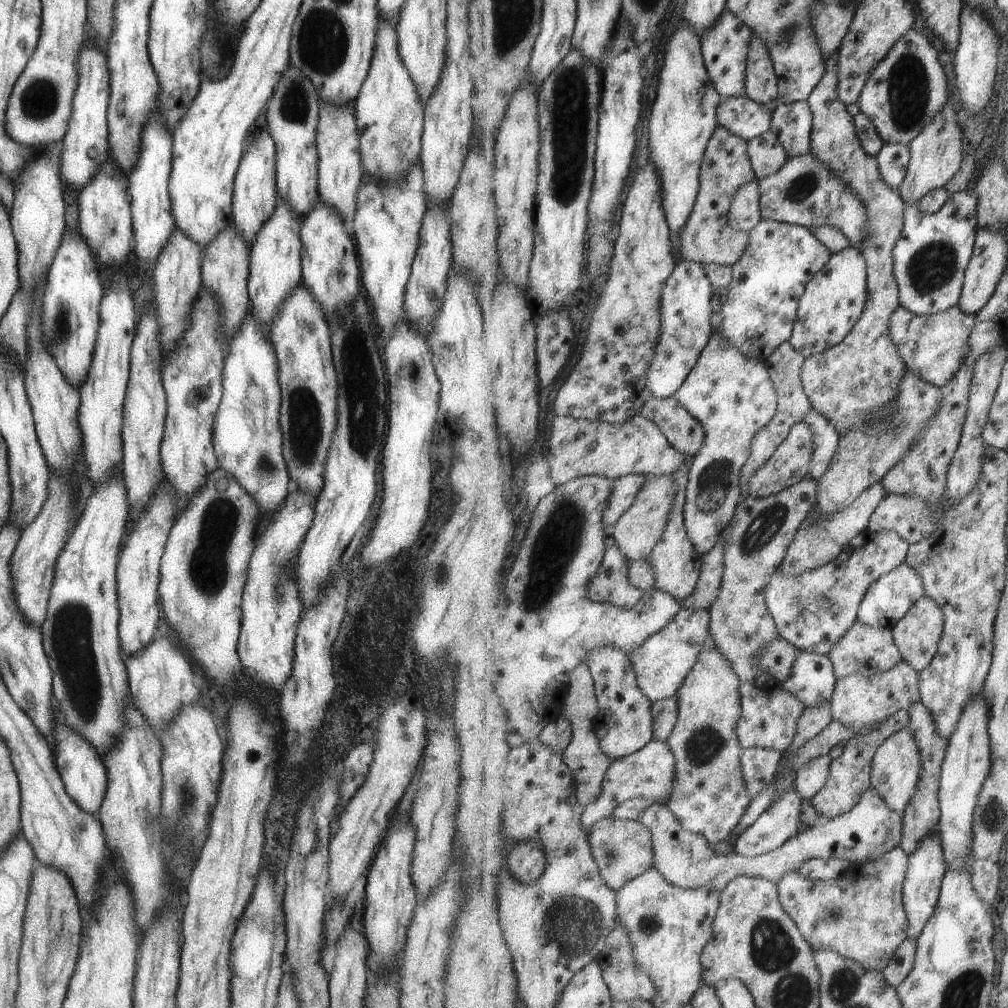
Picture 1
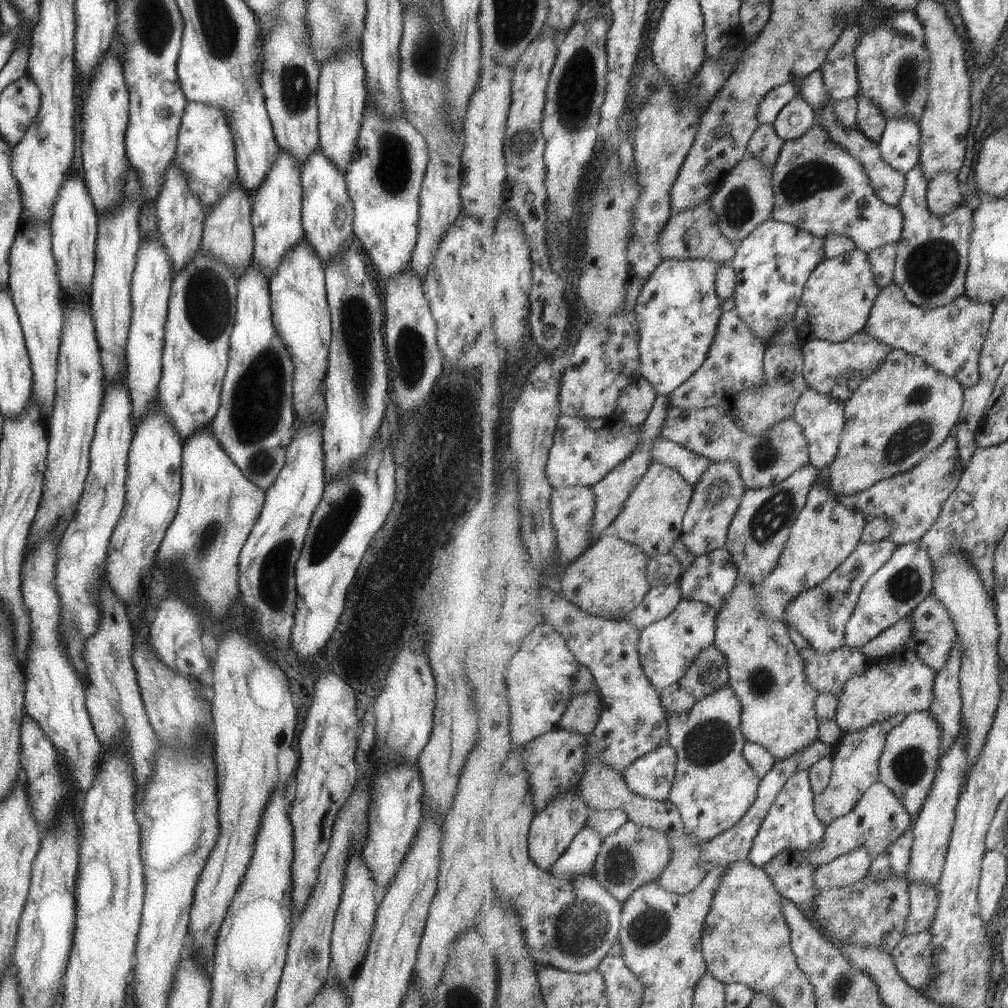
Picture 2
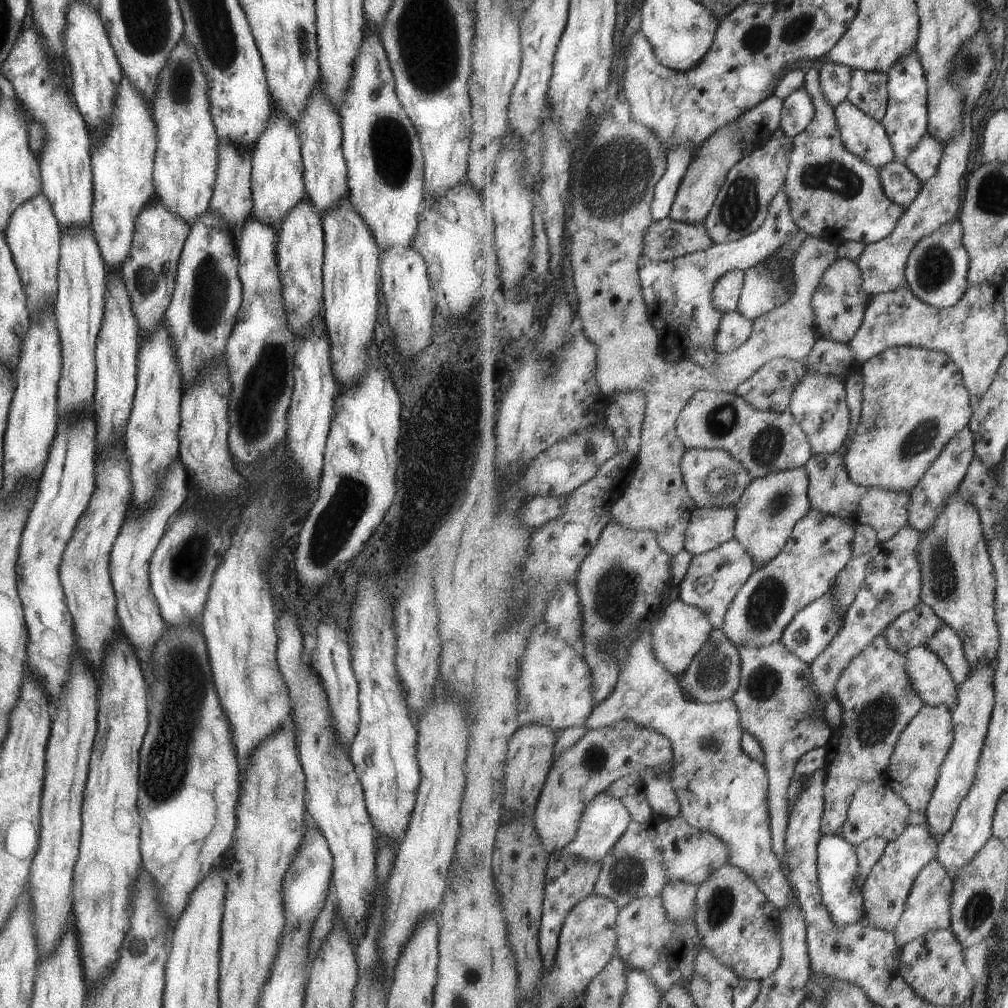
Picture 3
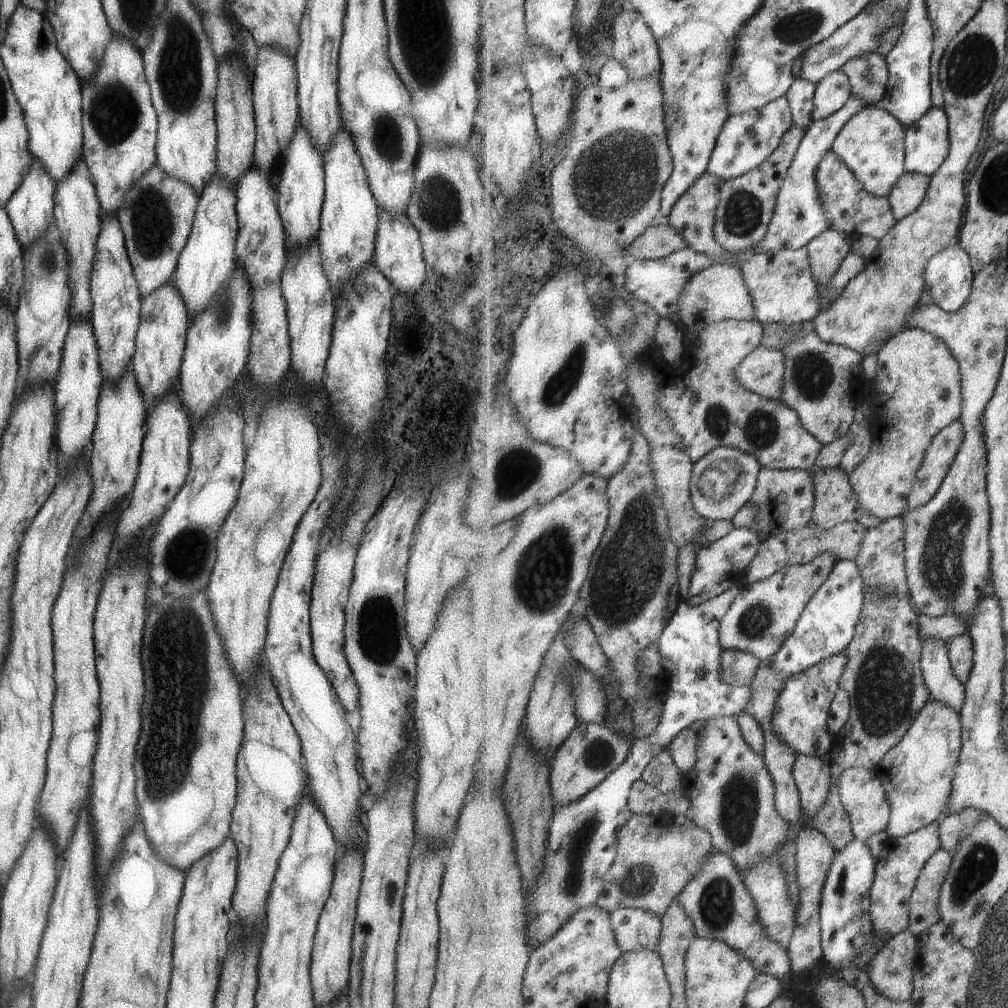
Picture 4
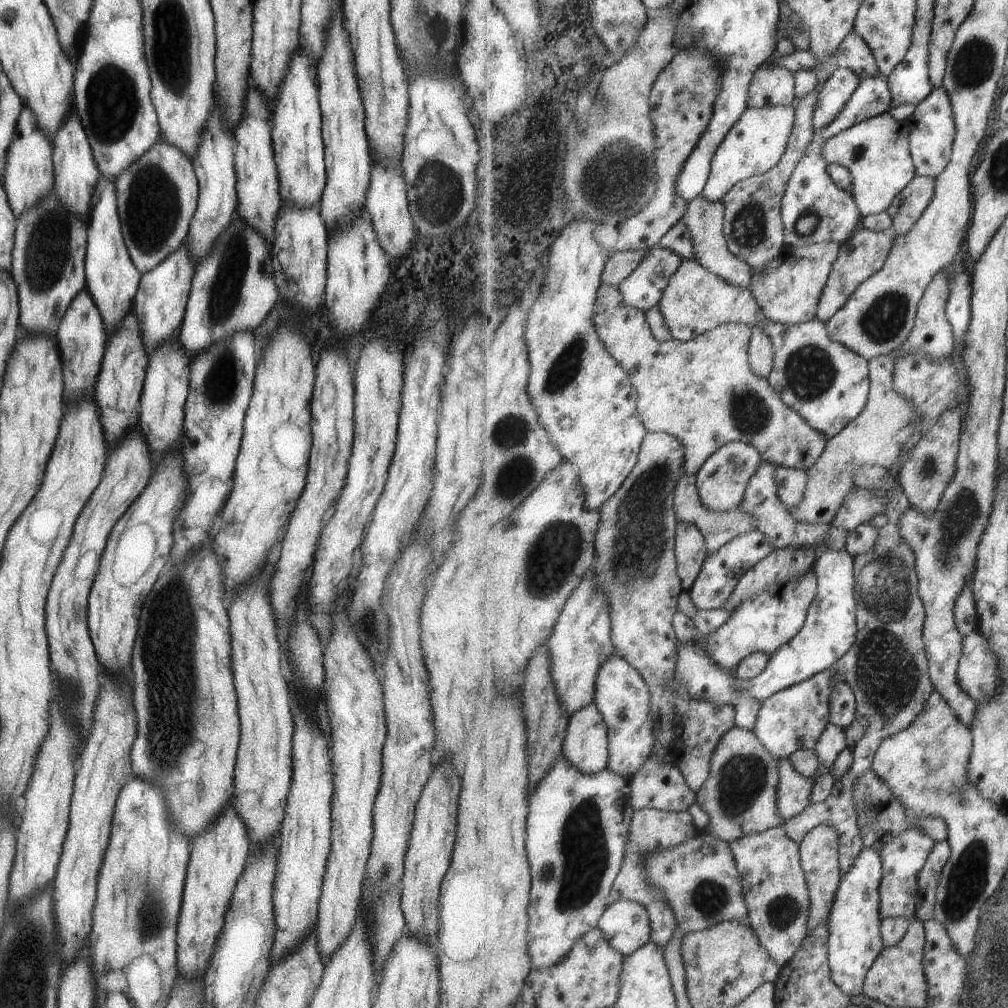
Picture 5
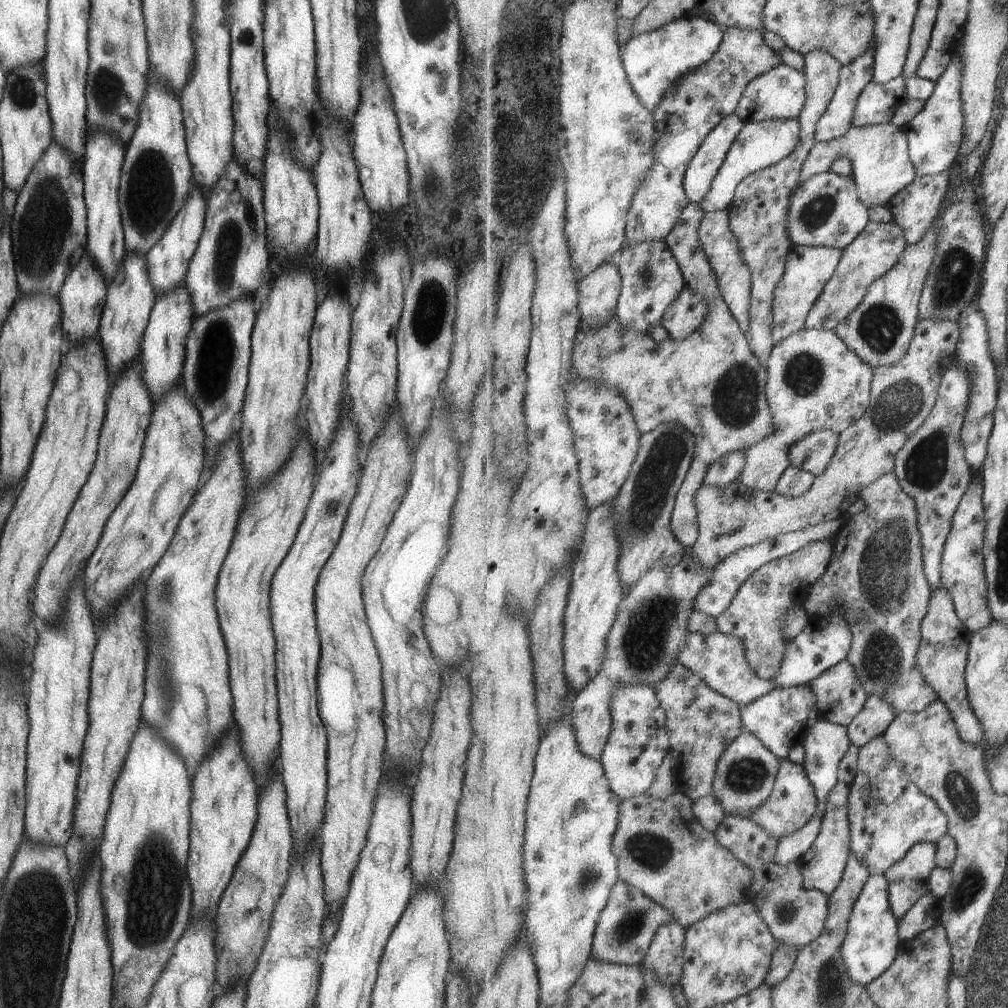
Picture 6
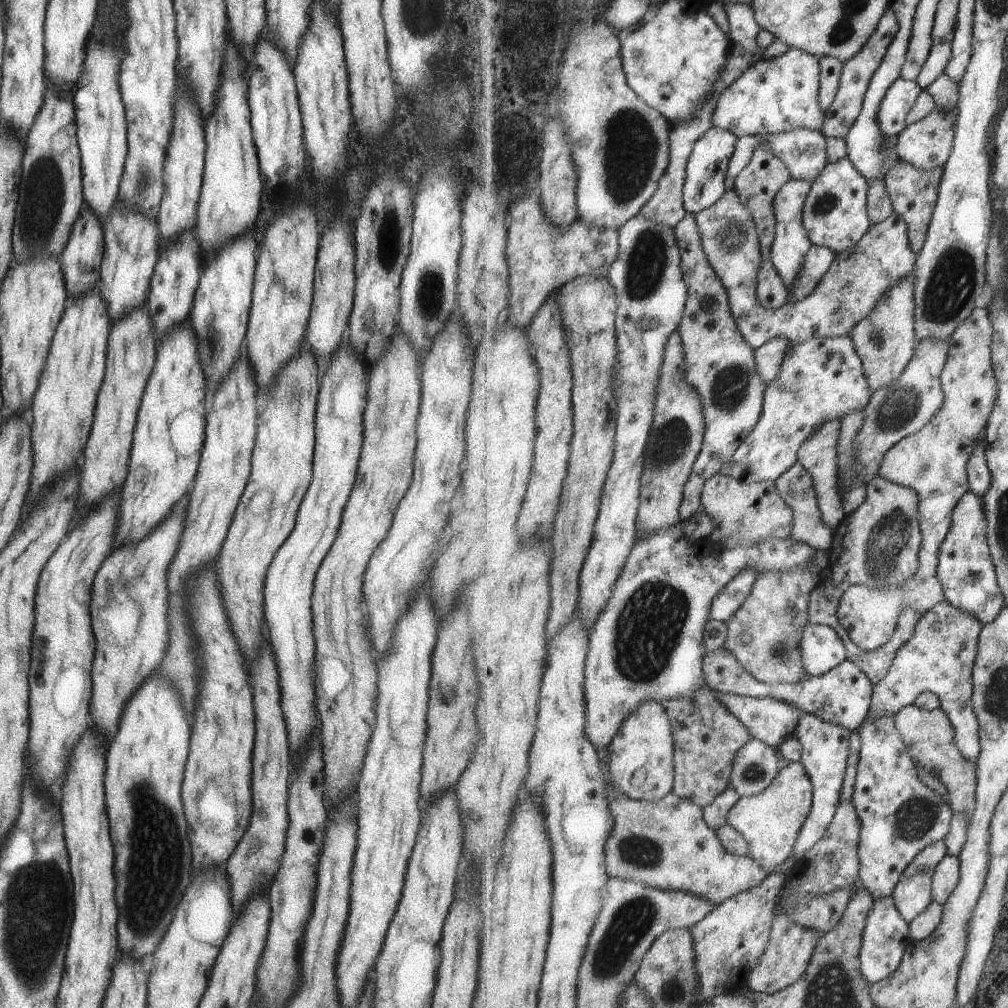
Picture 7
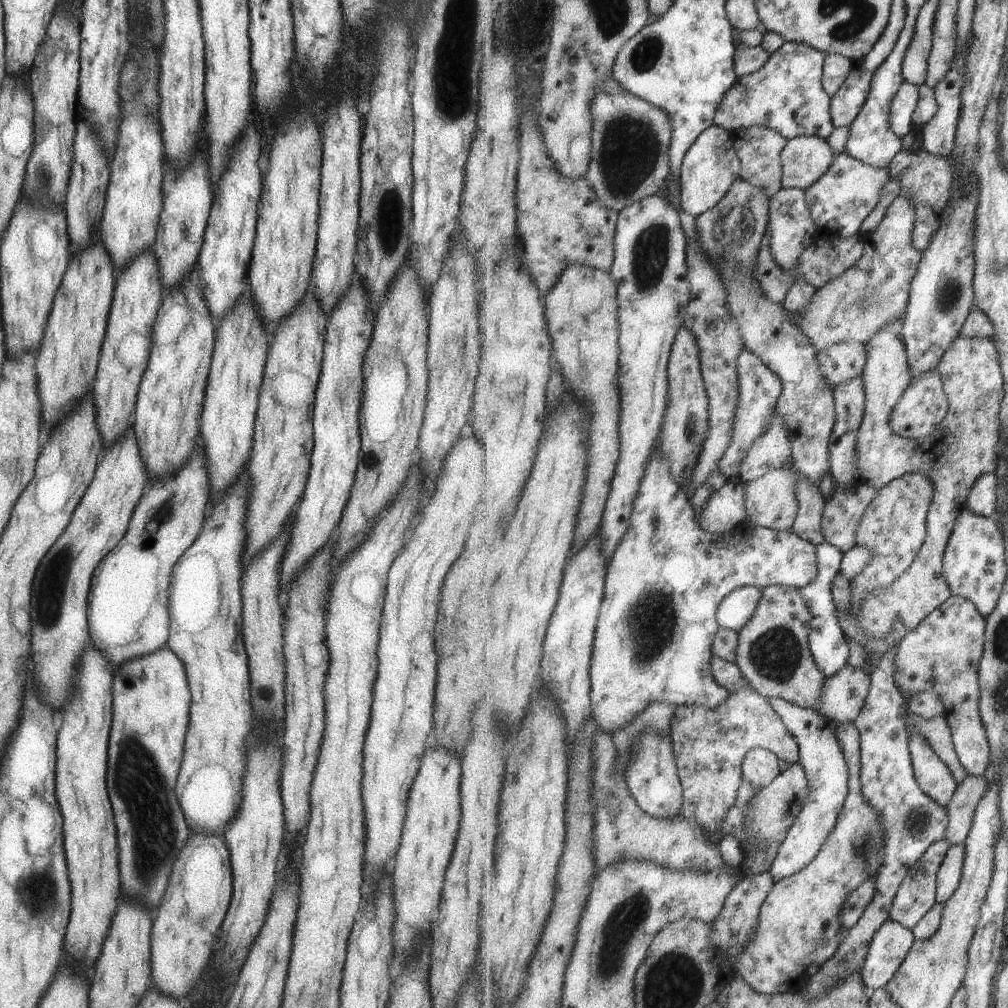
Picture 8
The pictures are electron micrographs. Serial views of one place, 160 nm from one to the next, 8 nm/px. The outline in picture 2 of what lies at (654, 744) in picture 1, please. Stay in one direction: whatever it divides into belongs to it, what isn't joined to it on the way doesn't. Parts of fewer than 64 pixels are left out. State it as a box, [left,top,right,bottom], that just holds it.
[548,744,678,877]

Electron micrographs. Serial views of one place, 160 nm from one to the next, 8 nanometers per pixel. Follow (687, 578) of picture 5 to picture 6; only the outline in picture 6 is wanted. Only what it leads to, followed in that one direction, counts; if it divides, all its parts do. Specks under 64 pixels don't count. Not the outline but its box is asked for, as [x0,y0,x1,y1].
[574,203,840,560]

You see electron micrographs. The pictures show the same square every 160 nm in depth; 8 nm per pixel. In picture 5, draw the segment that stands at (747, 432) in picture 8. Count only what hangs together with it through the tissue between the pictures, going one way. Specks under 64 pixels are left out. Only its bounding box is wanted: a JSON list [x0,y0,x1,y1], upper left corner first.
[751,243,841,326]

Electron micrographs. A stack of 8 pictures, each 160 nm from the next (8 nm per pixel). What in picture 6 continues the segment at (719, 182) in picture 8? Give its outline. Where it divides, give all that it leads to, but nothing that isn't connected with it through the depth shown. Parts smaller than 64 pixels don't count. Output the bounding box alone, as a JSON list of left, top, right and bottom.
[684,113,745,205]

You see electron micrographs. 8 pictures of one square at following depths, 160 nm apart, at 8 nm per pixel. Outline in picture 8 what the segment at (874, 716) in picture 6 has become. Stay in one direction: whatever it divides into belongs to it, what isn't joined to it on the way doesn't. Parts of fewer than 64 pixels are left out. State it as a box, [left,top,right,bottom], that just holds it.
[896,595,992,777]

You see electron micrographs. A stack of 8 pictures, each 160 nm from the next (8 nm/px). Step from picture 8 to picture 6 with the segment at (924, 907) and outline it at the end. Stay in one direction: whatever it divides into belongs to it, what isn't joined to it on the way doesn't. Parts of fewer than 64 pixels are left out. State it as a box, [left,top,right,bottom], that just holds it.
[886,842,937,920]

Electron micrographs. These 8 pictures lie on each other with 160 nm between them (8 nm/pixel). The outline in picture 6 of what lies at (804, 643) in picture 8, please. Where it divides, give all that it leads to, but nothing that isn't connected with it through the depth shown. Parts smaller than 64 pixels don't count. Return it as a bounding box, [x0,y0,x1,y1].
[716,541,833,681]

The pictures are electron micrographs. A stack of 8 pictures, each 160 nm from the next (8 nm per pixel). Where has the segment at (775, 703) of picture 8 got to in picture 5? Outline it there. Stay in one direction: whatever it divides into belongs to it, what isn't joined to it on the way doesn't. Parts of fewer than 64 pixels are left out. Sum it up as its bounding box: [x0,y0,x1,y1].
[814,723,848,777]

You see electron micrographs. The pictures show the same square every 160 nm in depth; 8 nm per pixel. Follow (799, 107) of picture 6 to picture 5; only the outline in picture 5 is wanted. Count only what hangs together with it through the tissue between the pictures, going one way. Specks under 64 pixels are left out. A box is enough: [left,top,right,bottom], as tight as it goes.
[748,63,796,110]

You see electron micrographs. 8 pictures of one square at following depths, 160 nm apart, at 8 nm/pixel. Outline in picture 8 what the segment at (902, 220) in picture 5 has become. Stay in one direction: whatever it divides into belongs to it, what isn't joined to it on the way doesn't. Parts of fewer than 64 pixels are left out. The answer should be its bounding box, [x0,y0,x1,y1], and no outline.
[888,148,954,253]

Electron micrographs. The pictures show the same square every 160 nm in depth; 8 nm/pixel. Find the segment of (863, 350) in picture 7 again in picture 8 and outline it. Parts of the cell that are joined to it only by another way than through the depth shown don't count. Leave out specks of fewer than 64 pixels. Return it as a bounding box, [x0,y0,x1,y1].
[822,319,1006,641]

